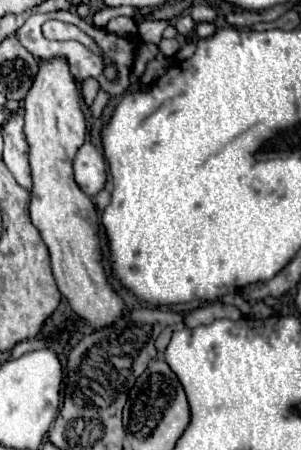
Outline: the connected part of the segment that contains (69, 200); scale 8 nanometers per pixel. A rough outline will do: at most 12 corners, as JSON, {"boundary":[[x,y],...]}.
{"boundary":[[64,56],[24,98],[32,222],[58,290],[94,328],[122,316],[98,212],[72,174],[86,140]]}

